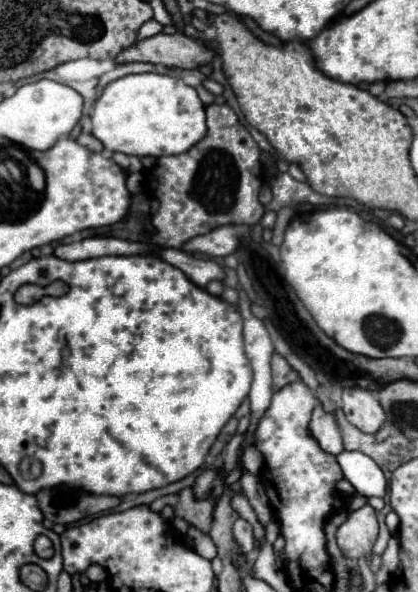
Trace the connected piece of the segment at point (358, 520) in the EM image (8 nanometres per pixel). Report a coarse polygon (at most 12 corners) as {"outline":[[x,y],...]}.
{"outline":[[371,505],[349,511],[337,529],[347,559],[371,553],[377,519]]}

